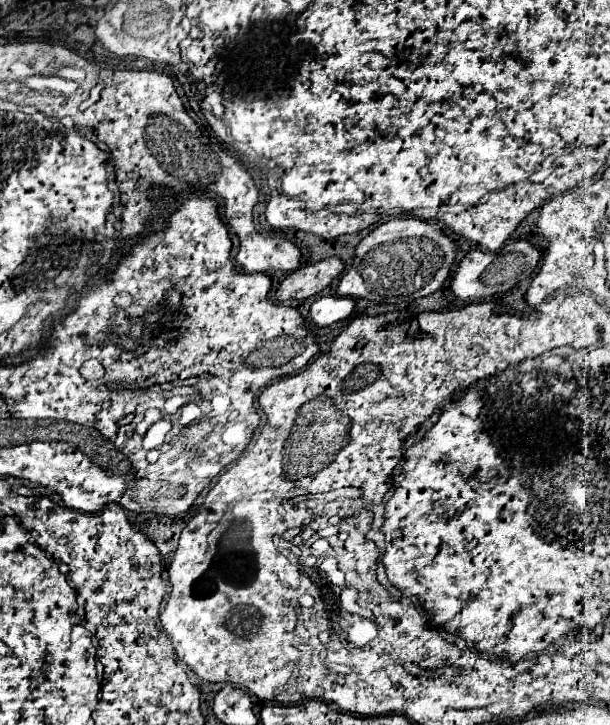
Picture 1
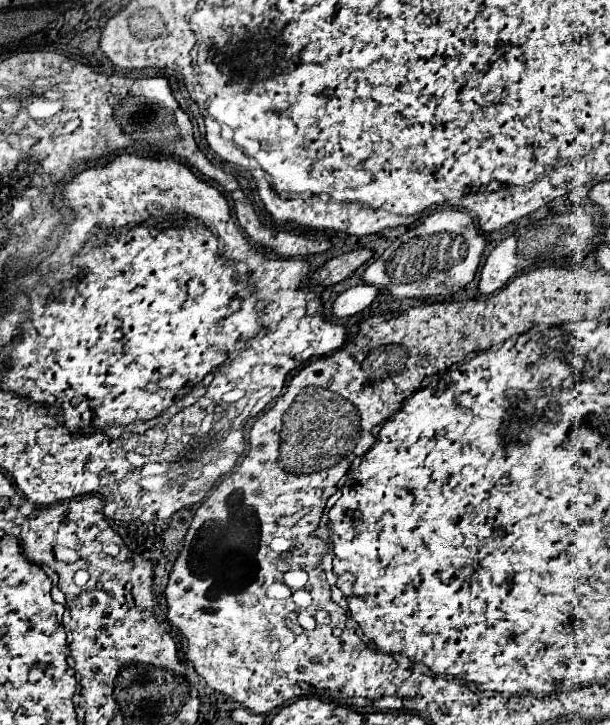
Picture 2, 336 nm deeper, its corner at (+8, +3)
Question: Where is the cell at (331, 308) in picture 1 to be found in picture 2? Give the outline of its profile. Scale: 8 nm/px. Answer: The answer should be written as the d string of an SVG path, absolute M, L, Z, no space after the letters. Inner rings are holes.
M362 284L362 286L350 288L336 298L336 302L332 306L332 314L338 318L354 316L354 314L362 312L364 308L368 308L374 302L374 298L378 296L378 292L380 290L372 284Z

